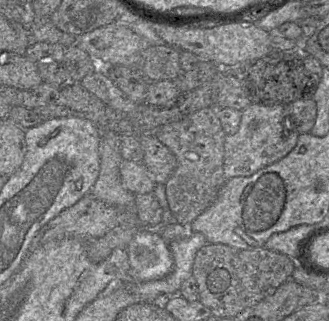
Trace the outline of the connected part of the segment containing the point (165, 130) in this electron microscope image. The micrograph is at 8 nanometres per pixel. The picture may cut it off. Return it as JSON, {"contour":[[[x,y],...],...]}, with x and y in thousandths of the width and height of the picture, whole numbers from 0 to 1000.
{"contour":[[[657,333],[602,343],[565,364],[495,389],[465,421],[532,483],[538,517],[502,570],[505,617],[526,688],[578,701],[657,623],[687,567],[681,545],[681,442],[687,414]]]}

